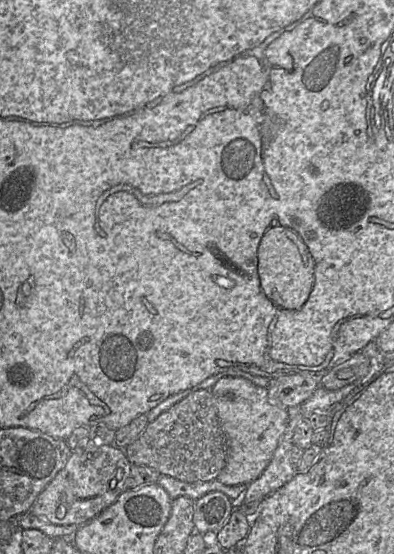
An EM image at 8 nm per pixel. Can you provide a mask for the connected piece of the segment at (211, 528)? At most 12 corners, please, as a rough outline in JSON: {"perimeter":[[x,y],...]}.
{"perimeter":[[222,492],[195,500],[195,532],[218,533],[233,511]]}

